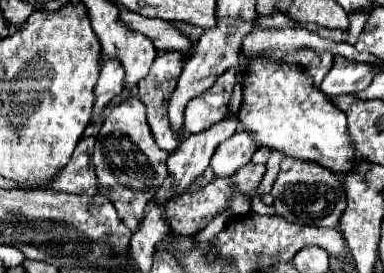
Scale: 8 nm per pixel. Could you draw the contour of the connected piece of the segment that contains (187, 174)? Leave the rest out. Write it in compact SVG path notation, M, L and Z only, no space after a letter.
M228 108L226 116L218 124L212 124L210 128L206 128L206 132L190 134L178 146L178 150L170 154L168 172L176 180L174 184L176 194L182 194L188 188L188 184L208 168L216 146L226 138L230 138L232 134L236 134L236 130L238 130L238 112L232 112Z

